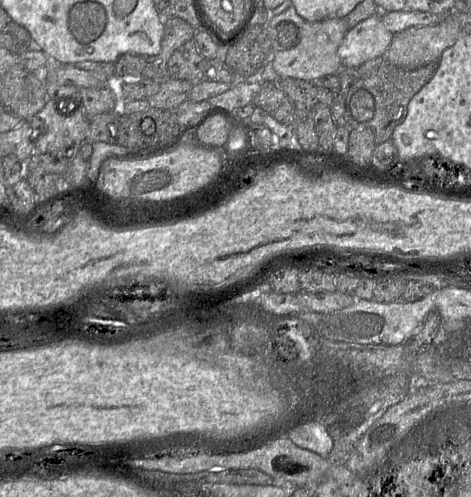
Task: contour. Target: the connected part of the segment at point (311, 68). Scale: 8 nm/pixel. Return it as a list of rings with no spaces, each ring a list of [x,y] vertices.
[[[346,16],[343,18],[327,18],[320,21],[306,21],[300,29],[298,44],[290,49],[282,49],[275,53],[273,68],[279,77],[290,77],[305,81],[313,81],[320,77],[338,74],[342,62],[338,56],[338,48],[349,30]]]

